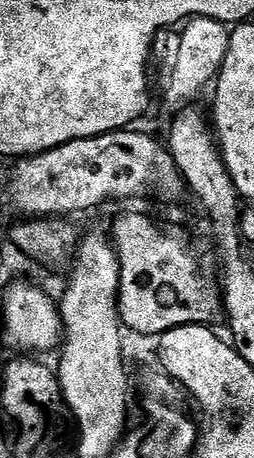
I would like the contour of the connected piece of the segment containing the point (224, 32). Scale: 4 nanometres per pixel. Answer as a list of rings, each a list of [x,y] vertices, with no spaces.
[[[206,16],[190,19],[180,29],[181,37],[177,40],[177,53],[173,61],[165,60],[159,68],[159,78],[155,80],[165,96],[165,104],[173,110],[180,110],[194,103],[196,96],[205,87],[216,81],[223,62],[227,58],[227,46],[229,45],[230,29],[220,24],[218,20],[212,20]]]

